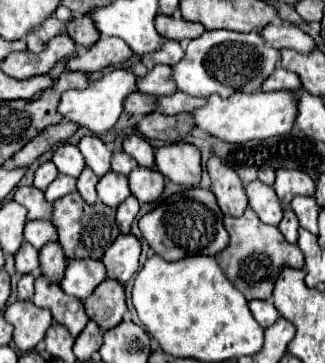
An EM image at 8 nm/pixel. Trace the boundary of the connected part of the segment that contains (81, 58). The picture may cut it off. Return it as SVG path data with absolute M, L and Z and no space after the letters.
M101 36L85 54L67 58L67 68L79 72L97 72L111 64L125 62L127 58L131 58L131 54L131 48L121 38Z

